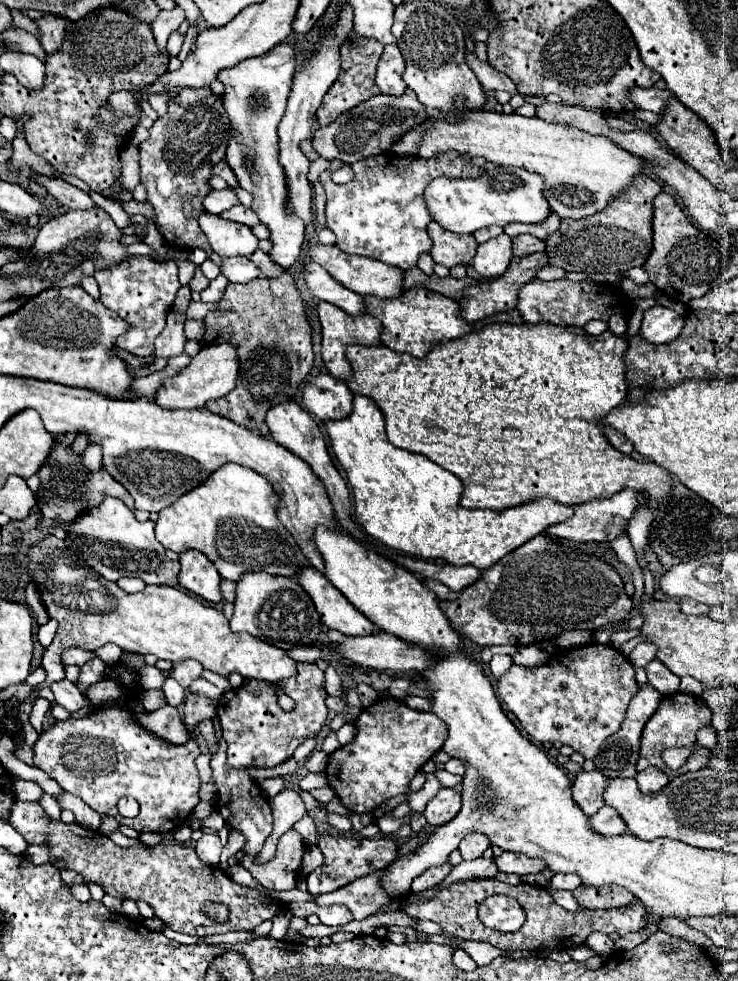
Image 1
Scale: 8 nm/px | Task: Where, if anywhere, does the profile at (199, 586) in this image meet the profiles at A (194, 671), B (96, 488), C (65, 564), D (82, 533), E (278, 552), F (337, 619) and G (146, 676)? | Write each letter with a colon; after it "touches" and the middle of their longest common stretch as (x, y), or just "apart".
A: apart
B: apart
C: touches (197, 597)
D: touches (178, 573)
E: touches (207, 558)
F: apart
G: apart

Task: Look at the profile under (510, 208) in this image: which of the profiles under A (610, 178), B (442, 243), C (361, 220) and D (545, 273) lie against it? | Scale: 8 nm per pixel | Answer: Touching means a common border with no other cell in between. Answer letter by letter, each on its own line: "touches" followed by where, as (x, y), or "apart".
A: touches (537, 174)
B: touches (449, 229)
C: touches (441, 177)
D: apart

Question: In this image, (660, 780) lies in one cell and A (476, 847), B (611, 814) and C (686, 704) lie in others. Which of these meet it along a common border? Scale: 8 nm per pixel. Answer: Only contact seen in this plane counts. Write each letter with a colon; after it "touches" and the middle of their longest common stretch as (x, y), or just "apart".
A: apart
B: apart
C: touches (656, 767)

